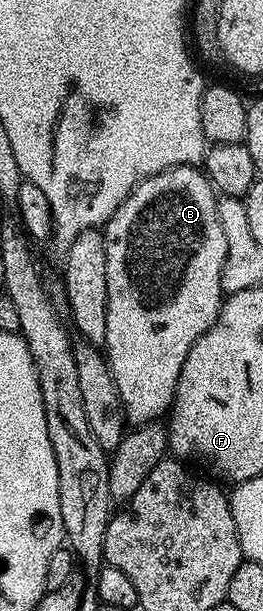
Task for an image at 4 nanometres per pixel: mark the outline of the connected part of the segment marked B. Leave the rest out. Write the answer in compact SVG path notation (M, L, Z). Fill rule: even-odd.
M180 164L139 182L135 190L131 190L129 197L119 206L119 210L115 210L113 217L106 220L103 225L107 246L107 338L103 345L103 352L108 359L111 374L115 378L115 386L119 386L119 398L123 402L125 418L130 425L140 426L160 421L172 409L179 374L183 370L183 362L191 346L211 325L217 323L217 317L221 314L223 303L221 271L223 262L227 258L227 238L223 238L223 226L219 222L218 199L218 193L212 182L200 167Z

